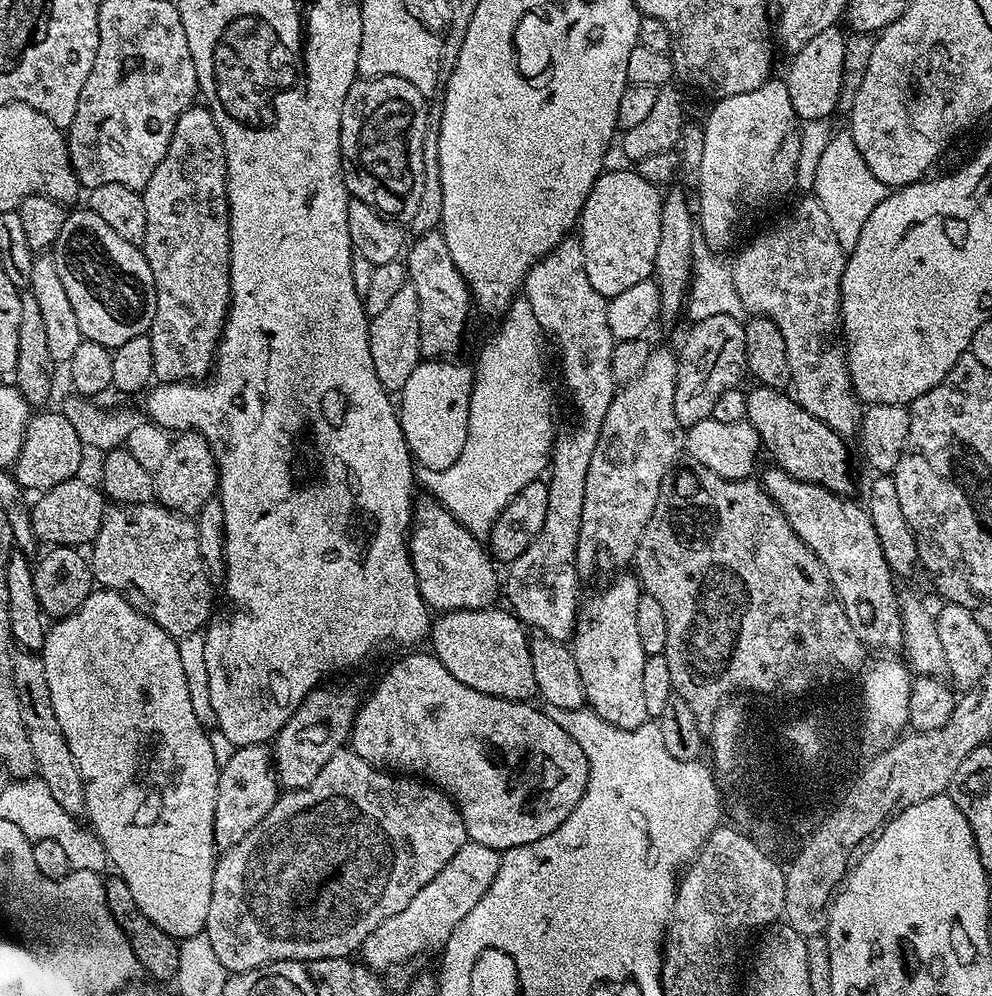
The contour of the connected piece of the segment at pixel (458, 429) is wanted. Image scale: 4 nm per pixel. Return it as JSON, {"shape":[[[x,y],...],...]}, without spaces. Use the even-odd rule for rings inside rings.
{"shape":[[[452,358],[424,360],[398,393],[402,434],[412,451],[413,461],[429,472],[441,472],[454,466],[466,442],[474,372],[471,367],[454,361]]]}

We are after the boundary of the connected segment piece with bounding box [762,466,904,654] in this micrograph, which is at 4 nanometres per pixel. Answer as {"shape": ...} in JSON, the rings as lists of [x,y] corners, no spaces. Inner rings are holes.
{"shape":[[[775,466],[769,468],[769,472],[762,477],[764,489],[766,489],[772,496],[772,501],[774,501],[774,503],[777,504],[777,506],[786,514],[786,518],[790,522],[790,526],[794,530],[794,534],[798,534],[798,538],[802,538],[802,542],[806,542],[806,546],[810,549],[810,551],[815,554],[822,563],[824,563],[824,569],[828,571],[828,581],[832,583],[832,591],[836,593],[836,599],[840,601],[840,605],[842,605],[844,608],[846,618],[850,618],[850,626],[854,626],[854,634],[858,634],[860,641],[869,649],[885,648],[885,650],[888,651],[885,653],[888,654],[895,653],[892,652],[895,650],[895,648],[897,648],[897,650],[903,649],[903,622],[902,618],[900,617],[900,606],[897,600],[898,588],[895,588],[895,586],[892,585],[892,583],[894,583],[894,577],[892,575],[892,571],[890,571],[888,568],[886,558],[882,558],[882,546],[878,546],[878,534],[874,534],[874,526],[868,517],[867,507],[860,505],[859,508],[854,501],[848,500],[852,498],[849,498],[847,495],[839,492],[831,492],[830,490],[826,490],[817,484],[802,482],[798,478],[794,478],[790,474],[786,474],[781,468]]]}

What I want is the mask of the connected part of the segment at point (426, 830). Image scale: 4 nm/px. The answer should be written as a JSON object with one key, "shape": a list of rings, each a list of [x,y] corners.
{"shape":[[[341,750],[334,754],[334,758],[330,758],[330,762],[326,762],[326,766],[322,766],[318,778],[314,778],[310,786],[285,791],[274,802],[270,814],[266,814],[266,818],[262,818],[262,822],[258,822],[258,826],[254,826],[254,830],[242,838],[242,842],[219,853],[210,894],[210,914],[206,914],[204,932],[214,946],[214,954],[218,954],[218,960],[229,974],[257,968],[270,960],[342,960],[351,957],[351,952],[355,953],[364,939],[375,928],[382,926],[382,922],[386,922],[386,918],[394,918],[398,910],[406,910],[406,906],[410,906],[410,898],[414,898],[414,894],[418,894],[418,890],[422,890],[422,886],[426,886],[426,882],[430,882],[430,878],[434,878],[434,874],[438,874],[438,870],[442,870],[442,866],[446,866],[468,841],[462,814],[451,796],[419,779],[401,778],[374,768],[356,752]]]}

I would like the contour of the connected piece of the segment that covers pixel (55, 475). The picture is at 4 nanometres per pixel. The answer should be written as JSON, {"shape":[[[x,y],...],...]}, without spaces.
{"shape":[[[40,410],[29,415],[26,434],[22,442],[22,450],[14,465],[14,475],[21,489],[33,488],[33,493],[47,492],[49,488],[58,486],[58,482],[66,482],[81,470],[86,445],[78,438],[78,430],[70,426],[70,418],[63,416],[59,410]]]}

